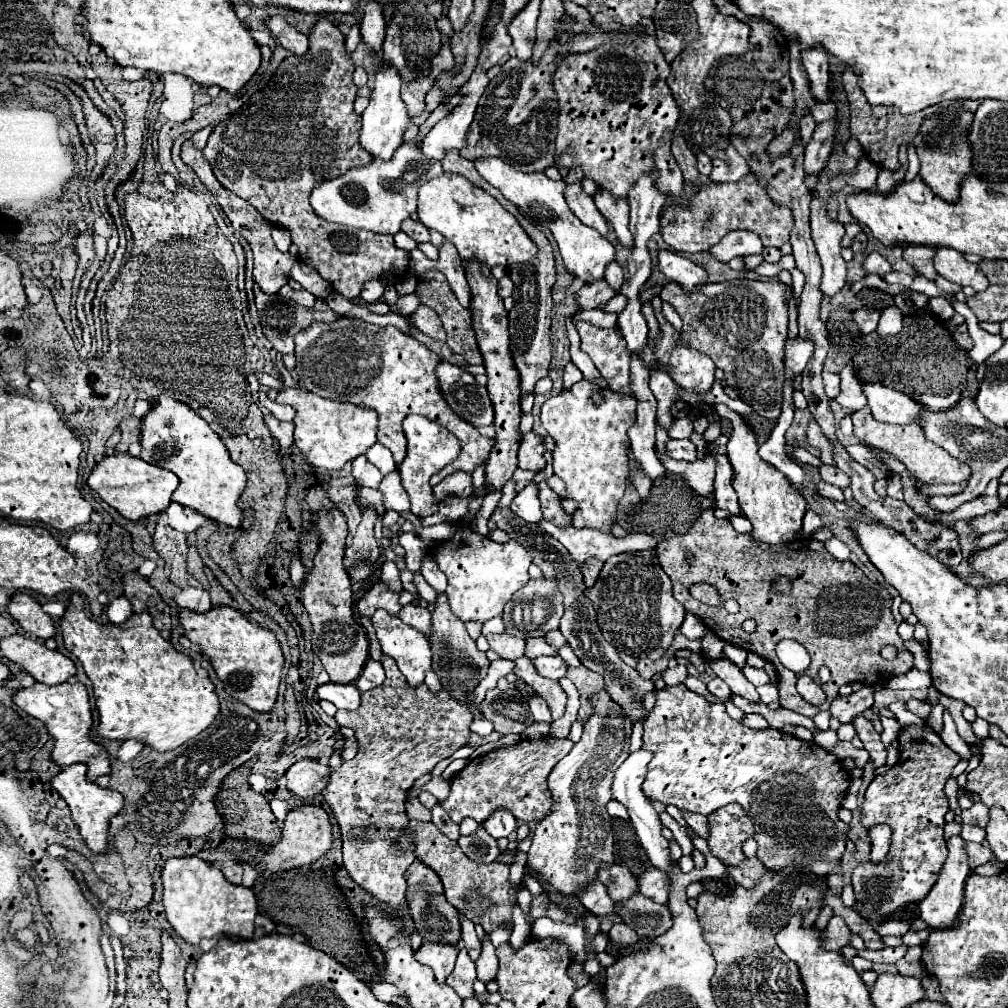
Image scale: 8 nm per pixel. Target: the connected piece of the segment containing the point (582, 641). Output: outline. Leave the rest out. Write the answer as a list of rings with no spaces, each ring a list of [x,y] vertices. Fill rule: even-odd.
[[[496,507],[496,511],[492,513],[490,519],[498,525],[498,529],[506,531],[506,533],[508,533],[512,539],[516,539],[526,551],[530,551],[532,561],[542,569],[542,573],[544,573],[546,579],[556,579],[556,581],[558,581],[560,593],[564,595],[564,617],[562,617],[562,621],[560,621],[560,631],[562,631],[562,635],[566,637],[566,641],[568,641],[570,647],[574,649],[574,653],[576,653],[576,657],[580,659],[580,663],[582,663],[586,669],[596,671],[596,673],[600,673],[600,675],[604,677],[604,685],[606,685],[608,695],[626,711],[626,715],[628,715],[628,719],[632,721],[632,725],[636,725],[636,723],[640,723],[640,721],[644,723],[644,719],[646,719],[648,713],[646,713],[642,701],[644,701],[644,697],[646,697],[648,693],[654,691],[654,683],[652,683],[650,679],[644,681],[636,669],[628,667],[628,665],[620,659],[616,647],[612,647],[612,645],[602,637],[600,627],[598,627],[598,623],[596,623],[596,613],[594,613],[594,609],[592,609],[592,603],[588,603],[588,599],[584,597],[584,589],[586,589],[586,587],[584,587],[582,575],[580,575],[576,563],[572,563],[568,551],[564,551],[562,543],[556,541],[556,539],[552,539],[548,533],[540,531],[540,527],[538,527],[536,523],[526,523],[524,519],[516,517],[510,509],[500,509],[500,507]]]

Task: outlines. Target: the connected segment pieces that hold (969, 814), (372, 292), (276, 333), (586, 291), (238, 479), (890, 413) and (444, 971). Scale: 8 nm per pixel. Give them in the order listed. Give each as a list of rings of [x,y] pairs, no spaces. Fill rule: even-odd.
[[[978,801],[970,809],[964,809],[960,817],[962,817],[962,823],[970,823],[970,825],[976,825],[976,827],[986,827],[986,823],[988,823],[988,807]]]
[[[374,279],[374,281],[366,281],[366,283],[364,283],[360,297],[362,297],[366,303],[376,303],[376,301],[382,301],[382,293],[384,293],[384,285]]]
[[[254,285],[254,297],[256,297],[256,309],[258,309],[258,315],[260,315],[260,325],[262,325],[262,331],[266,335],[266,339],[272,343],[272,347],[286,355],[286,353],[294,353],[294,335],[304,331],[306,327],[310,327],[314,321],[320,321],[320,323],[332,323],[336,321],[340,315],[336,315],[328,305],[326,301],[316,301],[316,305],[312,309],[306,309],[302,305],[296,305],[294,301],[288,301],[280,295],[266,295],[264,291],[260,291],[258,285]]]
[[[598,279],[596,283],[588,283],[584,285],[576,299],[578,299],[578,309],[586,311],[586,309],[596,309],[598,305],[610,301],[616,293],[612,291],[612,287],[606,283],[606,279]]]
[[[160,395],[140,421],[140,445],[142,461],[178,475],[180,485],[172,493],[174,503],[190,507],[220,525],[240,527],[242,509],[236,505],[236,501],[246,485],[246,473],[230,459],[222,439],[186,403]]]
[[[864,383],[862,389],[868,397],[868,407],[872,409],[874,419],[894,425],[910,425],[920,419],[920,407],[908,395],[892,391],[880,383]]]
[[[422,943],[422,947],[416,951],[416,961],[422,965],[432,967],[436,981],[444,983],[446,977],[454,969],[454,961],[458,955],[458,945],[446,945],[446,943]]]

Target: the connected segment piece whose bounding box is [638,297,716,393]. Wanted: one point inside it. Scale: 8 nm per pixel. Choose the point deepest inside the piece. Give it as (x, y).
(693, 374)

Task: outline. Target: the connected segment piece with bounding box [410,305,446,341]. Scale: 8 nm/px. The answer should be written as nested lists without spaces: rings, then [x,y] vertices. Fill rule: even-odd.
[[[420,305],[420,307],[410,315],[410,319],[412,319],[412,323],[416,325],[416,329],[422,331],[424,335],[434,337],[434,339],[438,339],[438,341],[444,341],[444,339],[446,339],[442,321],[438,319],[436,311],[432,311],[430,307]]]

